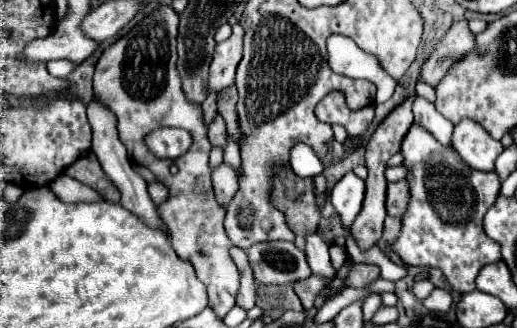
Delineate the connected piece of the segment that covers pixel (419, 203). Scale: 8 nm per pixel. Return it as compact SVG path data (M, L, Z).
M413 124L407 136L403 138L401 154L403 154L403 166L407 166L407 182L411 188L411 198L407 212L401 216L401 234L393 244L393 252L409 266L439 268L455 292L459 294L473 292L479 270L487 264L501 260L499 244L483 232L483 216L499 196L501 188L499 176L495 172L473 170L453 150L451 144L447 146L439 144L435 136L431 136L431 132L425 132L425 128L419 128L419 124Z

